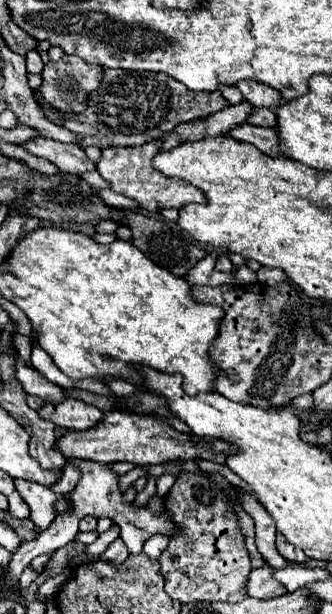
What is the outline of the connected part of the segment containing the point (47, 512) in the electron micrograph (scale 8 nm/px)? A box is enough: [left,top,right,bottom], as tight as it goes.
[16,479,62,529]

